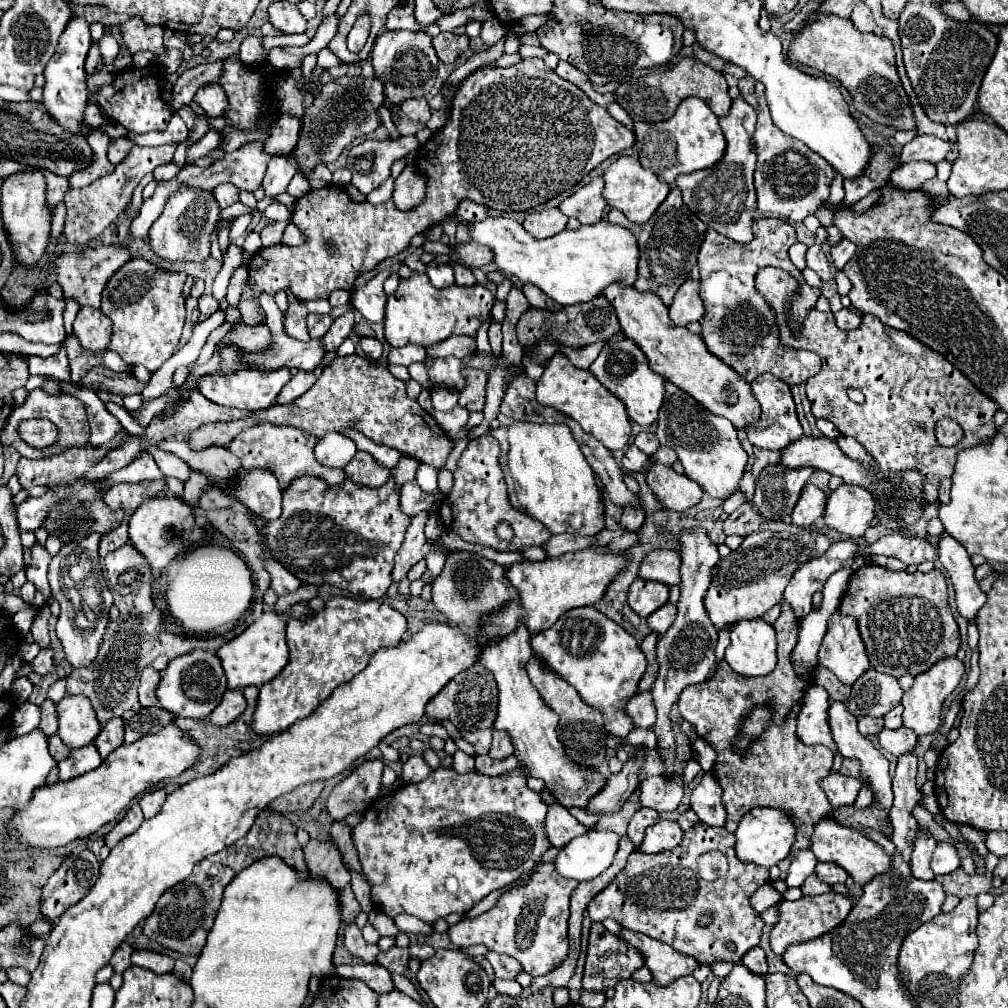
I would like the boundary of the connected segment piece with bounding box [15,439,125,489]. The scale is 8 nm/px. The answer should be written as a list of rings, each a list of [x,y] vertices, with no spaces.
[[[107,441],[103,445],[91,445],[85,443],[81,447],[73,445],[67,447],[59,455],[51,455],[45,459],[25,459],[21,457],[15,469],[15,475],[19,477],[19,483],[23,489],[29,489],[33,485],[69,485],[81,479],[89,467],[93,467],[97,461],[101,461],[107,451],[121,447],[125,441]]]

